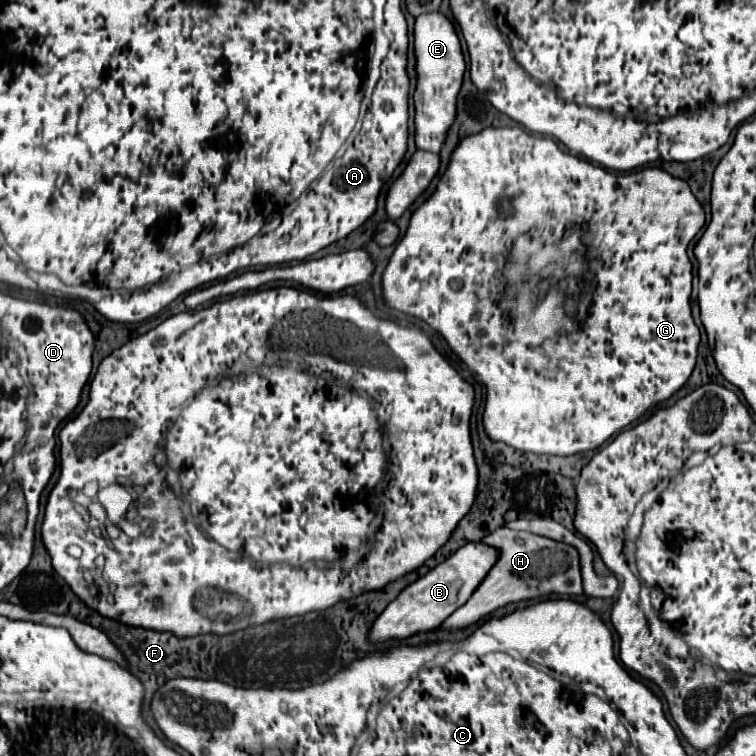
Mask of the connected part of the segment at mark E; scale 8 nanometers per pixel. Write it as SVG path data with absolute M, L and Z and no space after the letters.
M427 13L417 17L415 21L415 43L413 49L417 57L417 87L413 93L415 101L415 145L417 149L425 149L431 153L439 153L445 133L455 119L455 103L457 93L461 89L465 61L461 53L459 37L451 25L451 21L441 13Z

